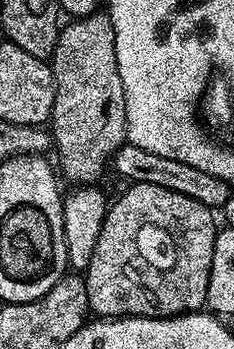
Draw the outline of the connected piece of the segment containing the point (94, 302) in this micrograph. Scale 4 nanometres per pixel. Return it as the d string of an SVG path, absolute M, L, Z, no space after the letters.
M129 183L128 188L121 194L117 200L113 199L108 205L108 213L104 216L102 222L102 230L98 234L98 243L94 246L94 254L90 256L88 267L83 269L82 275L84 277L84 285L86 286L86 294L88 295L88 307L97 317L100 318L119 318L122 316L183 316L185 312L199 312L203 309L207 302L207 287L210 281L211 259L214 256L214 244L216 233L218 231L218 220L214 217L213 209L207 208L202 202L198 202L194 198L186 198L186 194L178 194L178 190L166 190L166 186L150 186L149 184L133 184Z

